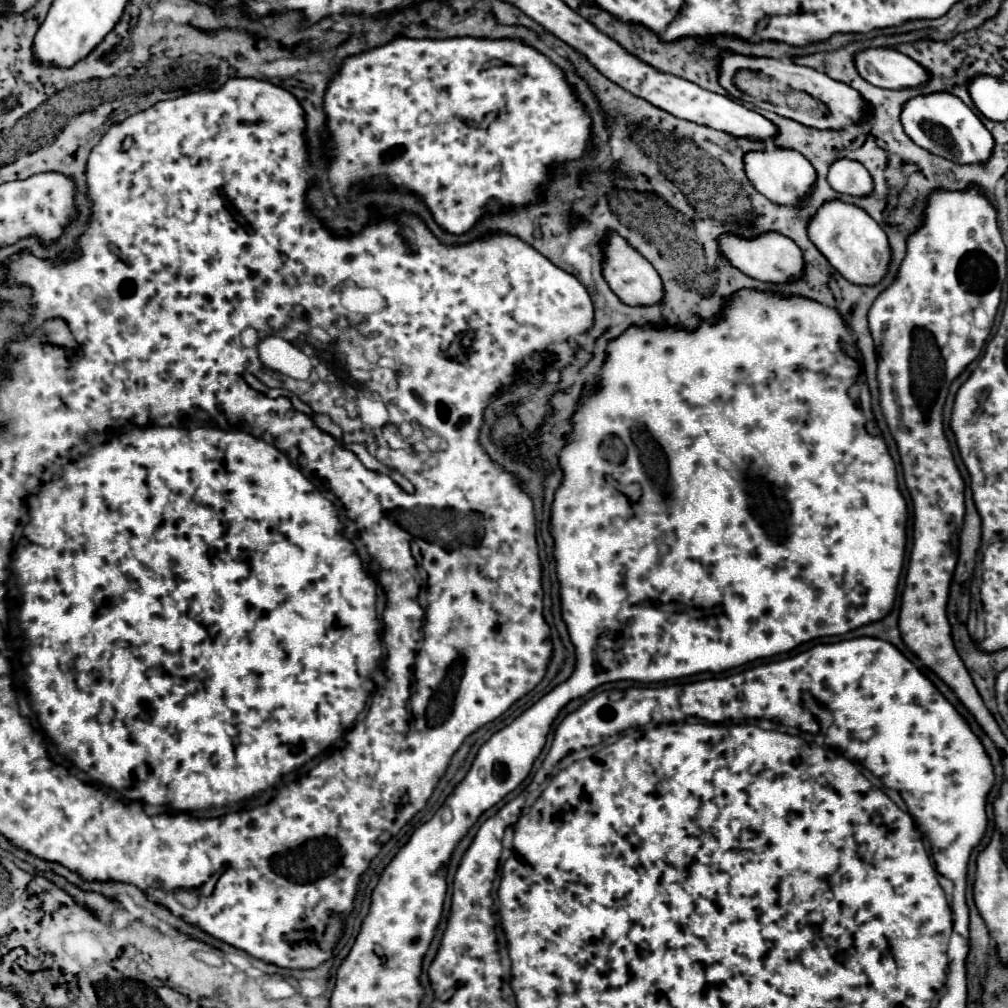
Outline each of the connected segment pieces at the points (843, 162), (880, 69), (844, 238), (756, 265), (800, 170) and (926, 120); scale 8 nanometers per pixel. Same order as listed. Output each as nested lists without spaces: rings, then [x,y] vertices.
[[[837,159],[831,163],[827,181],[837,193],[845,195],[867,195],[873,191],[873,179],[869,171],[853,159]]]
[[[889,47],[859,51],[855,55],[855,69],[867,79],[867,83],[883,89],[917,87],[927,81],[927,71],[921,65]]]
[[[831,199],[823,203],[823,207],[819,207],[819,211],[813,215],[811,223],[807,223],[807,233],[811,235],[811,241],[821,251],[821,255],[847,281],[855,285],[875,285],[883,279],[891,259],[887,235],[861,207],[841,199]]]
[[[765,231],[755,239],[743,239],[741,235],[721,235],[717,239],[721,255],[739,271],[745,275],[759,279],[759,281],[769,281],[769,283],[783,283],[789,279],[797,279],[803,273],[803,253],[801,249],[787,239],[785,235],[779,235],[777,231]]]
[[[785,147],[749,151],[743,157],[743,165],[745,165],[747,179],[753,183],[753,187],[761,195],[765,195],[767,199],[771,199],[773,203],[779,203],[779,205],[799,203],[811,191],[815,177],[817,177],[813,165],[803,155],[799,155],[799,151],[791,151],[791,149],[785,149]]]
[[[927,93],[911,97],[903,103],[903,111],[899,115],[903,123],[903,131],[923,149],[945,157],[955,163],[979,163],[985,161],[993,151],[993,137],[983,127],[979,117],[955,95]]]

